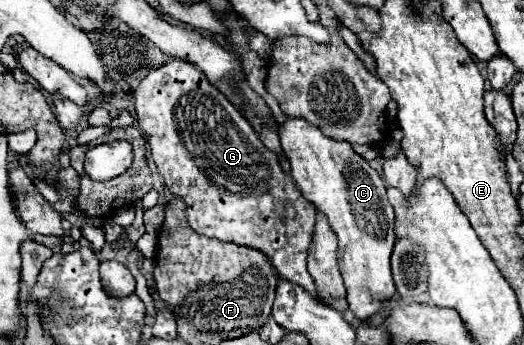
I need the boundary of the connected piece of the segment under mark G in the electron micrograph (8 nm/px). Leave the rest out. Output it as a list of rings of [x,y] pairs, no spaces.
[[[169,58],[165,66],[141,80],[133,96],[139,128],[149,142],[157,170],[169,192],[185,202],[189,226],[199,234],[261,250],[279,276],[315,294],[313,280],[307,272],[307,248],[315,230],[317,210],[301,196],[291,174],[281,170],[279,158],[265,148],[249,120],[215,86],[207,84],[203,72],[185,60]]]

